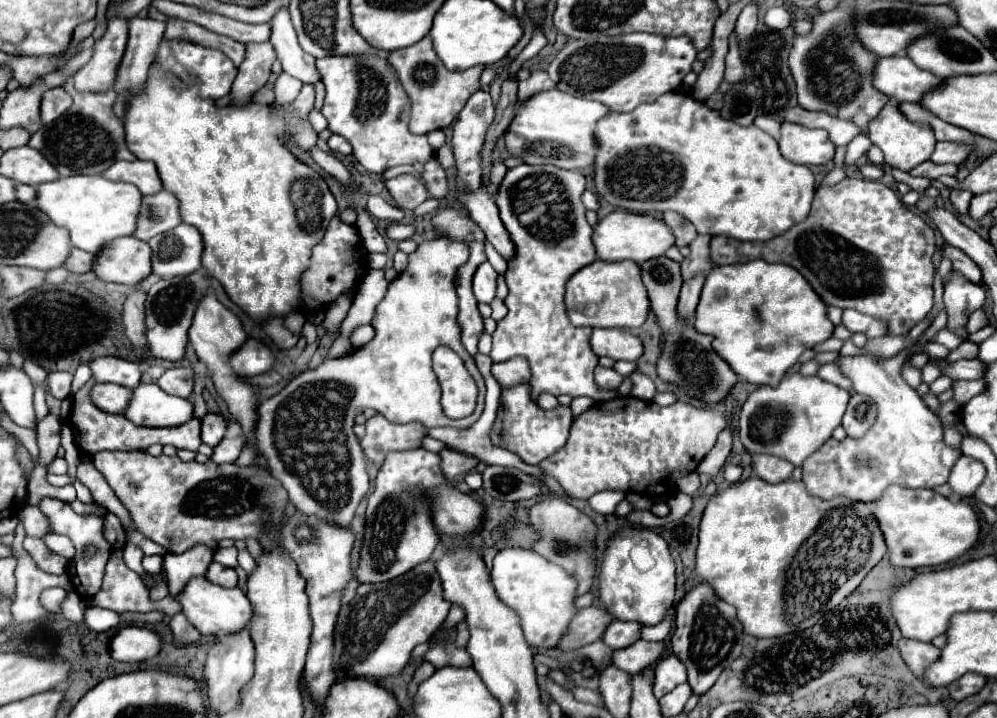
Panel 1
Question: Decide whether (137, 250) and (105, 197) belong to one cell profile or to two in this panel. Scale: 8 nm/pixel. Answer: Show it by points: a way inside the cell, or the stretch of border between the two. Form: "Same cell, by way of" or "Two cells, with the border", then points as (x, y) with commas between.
Two cells, with the border (96, 254), (99, 254), (106, 246), (111, 245), (111, 243), (115, 239), (118, 239), (119, 237), (134, 236)

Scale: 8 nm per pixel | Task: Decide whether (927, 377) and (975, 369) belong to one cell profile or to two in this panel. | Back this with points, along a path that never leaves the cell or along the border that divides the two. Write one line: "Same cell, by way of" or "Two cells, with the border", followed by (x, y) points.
Two cells, with the border (937, 361), (937, 363), (939, 363), (939, 365), (941, 366), (941, 371), (943, 371), (943, 375)

